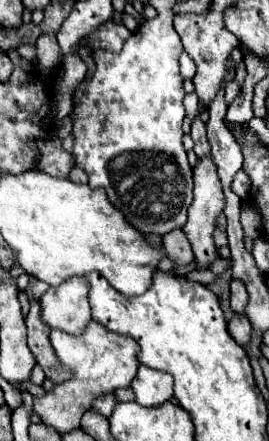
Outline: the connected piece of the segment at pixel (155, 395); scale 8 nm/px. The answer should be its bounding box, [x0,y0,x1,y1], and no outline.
[130,365,172,407]

